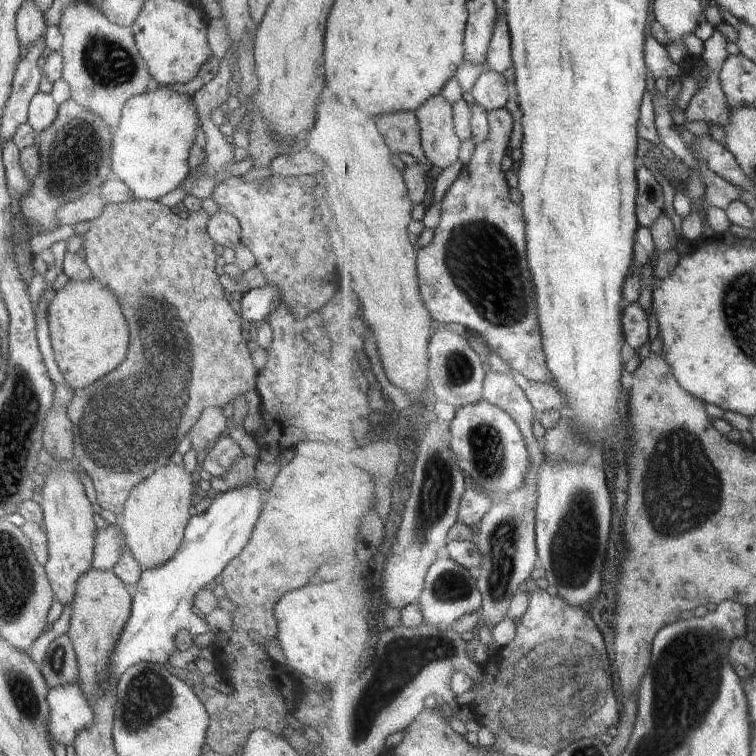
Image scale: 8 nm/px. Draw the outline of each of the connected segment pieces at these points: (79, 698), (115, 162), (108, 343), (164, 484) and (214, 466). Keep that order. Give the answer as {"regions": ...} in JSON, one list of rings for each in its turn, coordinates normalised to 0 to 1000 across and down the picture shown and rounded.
{"regions":[[[[106,897],[87,907],[65,910],[63,927],[63,974],[66,987],[95,987],[101,971],[124,958],[124,939],[119,937],[119,923],[108,915]]],[[[209,114],[193,124],[180,124],[171,130],[161,144],[161,156],[148,183],[148,228],[159,241],[177,254],[177,262],[190,266],[208,266],[209,262],[230,254],[251,231],[249,218],[250,201],[262,180],[262,159],[259,140],[247,124],[237,123],[225,114]]],[[[127,368],[90,370],[65,399],[65,444],[71,476],[94,515],[110,515],[155,488],[169,463],[169,434],[153,389]]],[[[222,610],[217,619],[209,619],[198,632],[185,638],[172,651],[172,656],[165,664],[164,675],[157,684],[157,692],[164,704],[167,722],[169,722],[169,728],[175,729],[177,738],[185,743],[188,754],[201,754],[206,749],[214,749],[235,730],[235,725],[241,720],[243,701],[253,684],[249,675],[253,671],[257,646],[259,644],[254,643],[254,630],[246,624],[246,619],[233,616],[233,614]]],[[[300,575],[291,577],[279,587],[279,594],[267,611],[267,619],[280,630],[296,630],[317,603],[320,594],[312,582]]]]}

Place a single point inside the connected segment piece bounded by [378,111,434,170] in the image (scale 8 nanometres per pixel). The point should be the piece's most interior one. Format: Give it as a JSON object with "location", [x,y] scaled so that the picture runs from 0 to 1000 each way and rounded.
{"location":[533,175]}

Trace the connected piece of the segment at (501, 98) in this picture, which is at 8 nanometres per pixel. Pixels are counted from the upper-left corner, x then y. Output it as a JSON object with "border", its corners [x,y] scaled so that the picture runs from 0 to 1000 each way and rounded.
{"border":[[[644,91],[624,120],[630,135],[647,147],[669,143],[675,135],[675,114],[667,98]]]}

